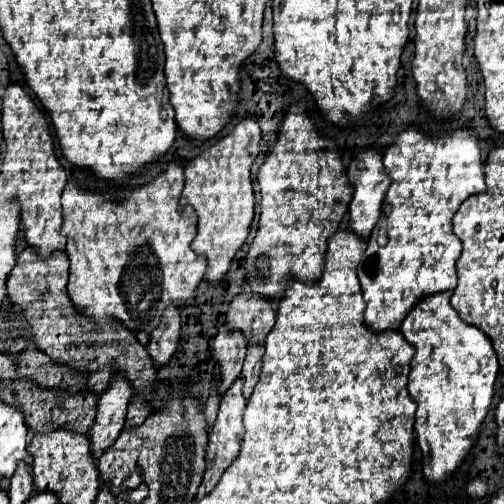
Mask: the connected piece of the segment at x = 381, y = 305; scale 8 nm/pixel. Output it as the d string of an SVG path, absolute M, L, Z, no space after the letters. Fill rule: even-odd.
M410 125L396 135L392 145L386 147L384 169L394 183L386 191L382 217L370 233L368 247L358 265L358 279L366 301L364 323L372 331L376 329L376 333L398 329L402 319L422 297L456 287L456 261L462 253L462 243L452 233L452 217L466 197L486 189L484 163L480 159L480 137L472 127L458 127L450 135L424 135L418 127ZM380 227L386 227L386 245L378 245L376 241Z

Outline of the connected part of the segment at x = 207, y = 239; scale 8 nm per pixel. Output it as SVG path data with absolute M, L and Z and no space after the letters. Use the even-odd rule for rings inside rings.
M246 115L238 125L222 139L218 139L204 155L194 157L184 169L184 191L182 201L190 203L198 215L198 235L192 249L206 255L206 279L216 283L224 277L234 259L236 251L248 237L250 223L254 219L254 191L250 167L260 153L260 123L256 115Z

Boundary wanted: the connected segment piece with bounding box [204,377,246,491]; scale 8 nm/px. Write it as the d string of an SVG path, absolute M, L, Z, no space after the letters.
M238 377L228 389L228 393L224 393L224 397L220 399L218 417L206 445L206 473L204 473L206 491L214 489L212 485L218 483L224 469L234 461L234 457L240 451L240 439L244 435L242 415L246 409L242 385L244 379Z

